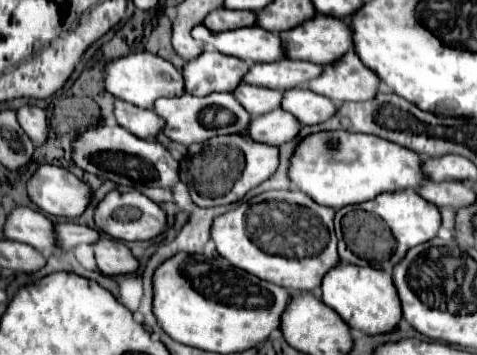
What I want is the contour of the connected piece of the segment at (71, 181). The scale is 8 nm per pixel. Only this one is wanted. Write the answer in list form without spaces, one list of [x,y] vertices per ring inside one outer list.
[[[41,165],[27,185],[31,201],[47,215],[75,219],[89,207],[93,189],[71,171]]]

